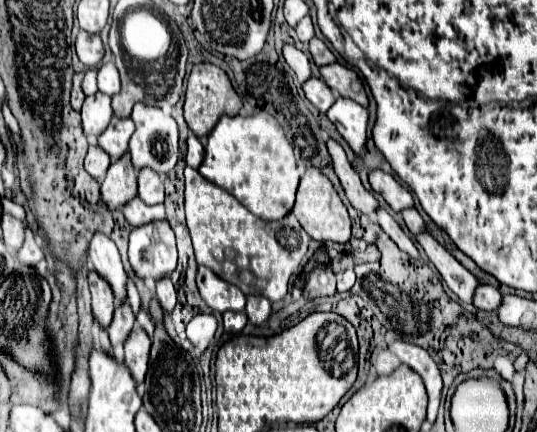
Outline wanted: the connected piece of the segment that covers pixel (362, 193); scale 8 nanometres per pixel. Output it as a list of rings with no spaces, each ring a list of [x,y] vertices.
[[[329,139],[329,141],[327,141],[327,149],[329,149],[329,153],[331,153],[333,169],[335,169],[335,173],[337,173],[339,179],[341,179],[341,185],[343,185],[343,189],[345,189],[345,195],[347,195],[349,203],[351,203],[357,211],[361,211],[361,213],[365,213],[365,215],[375,215],[375,209],[379,209],[379,203],[377,203],[377,199],[373,197],[373,193],[369,193],[369,191],[363,187],[363,183],[361,183],[357,171],[355,171],[355,169],[351,167],[351,163],[347,161],[343,147],[341,147],[339,143],[335,143],[335,141]]]

